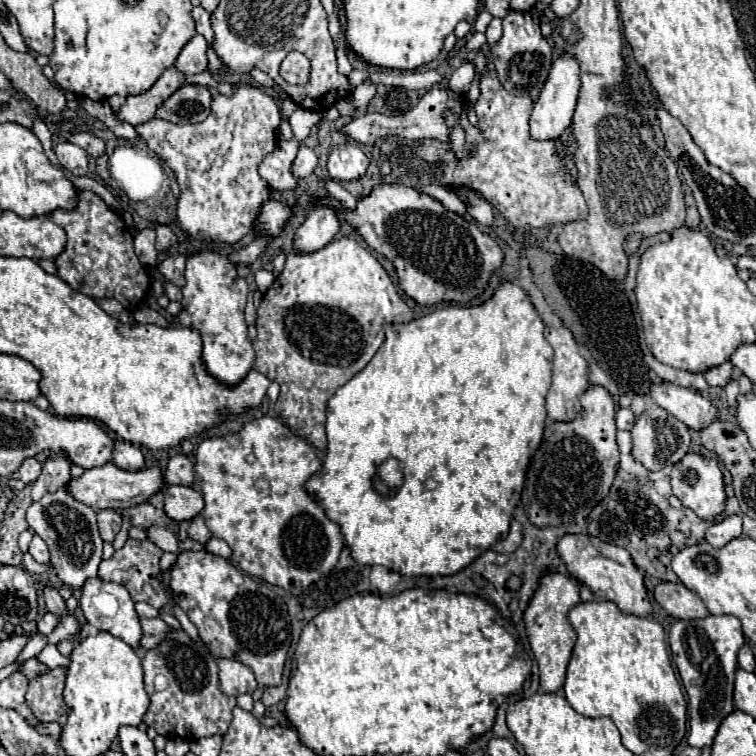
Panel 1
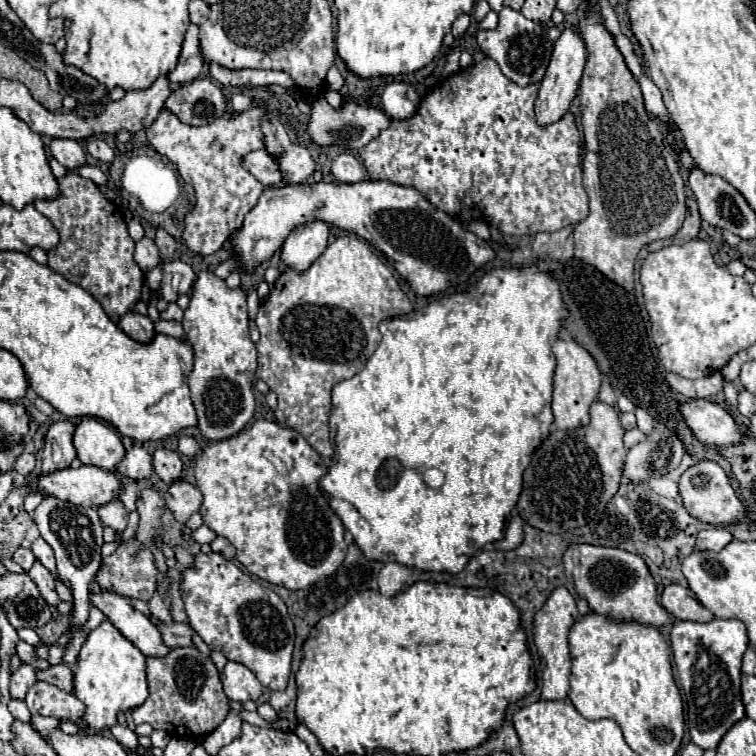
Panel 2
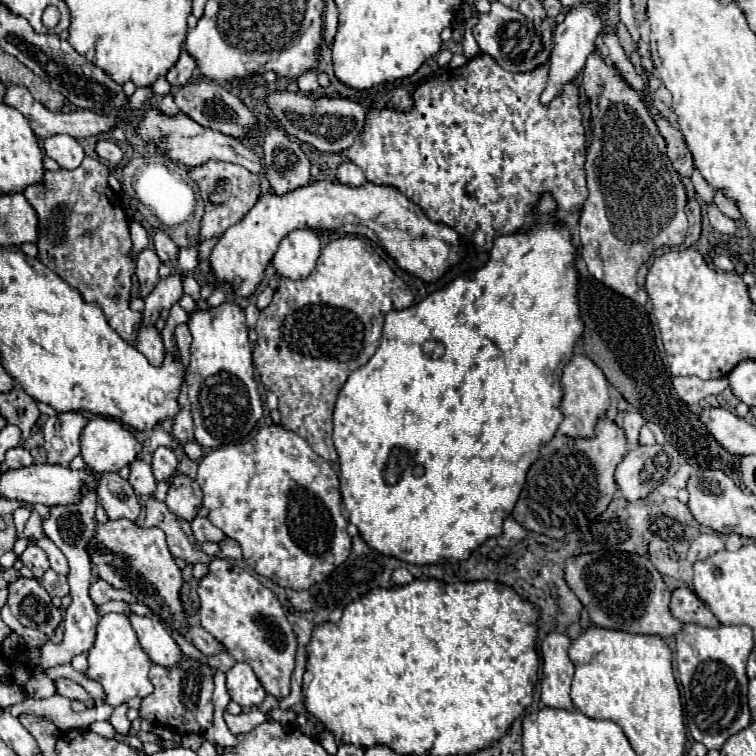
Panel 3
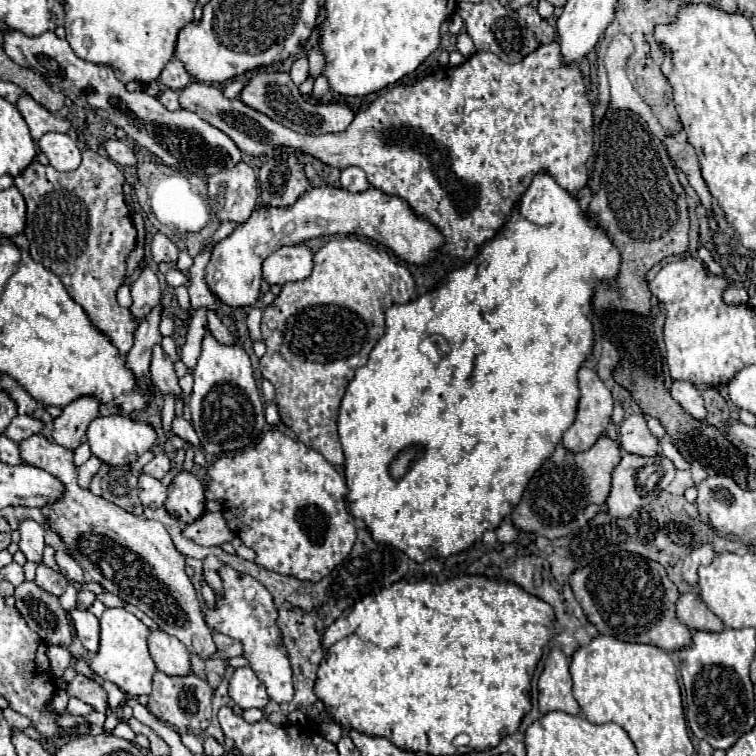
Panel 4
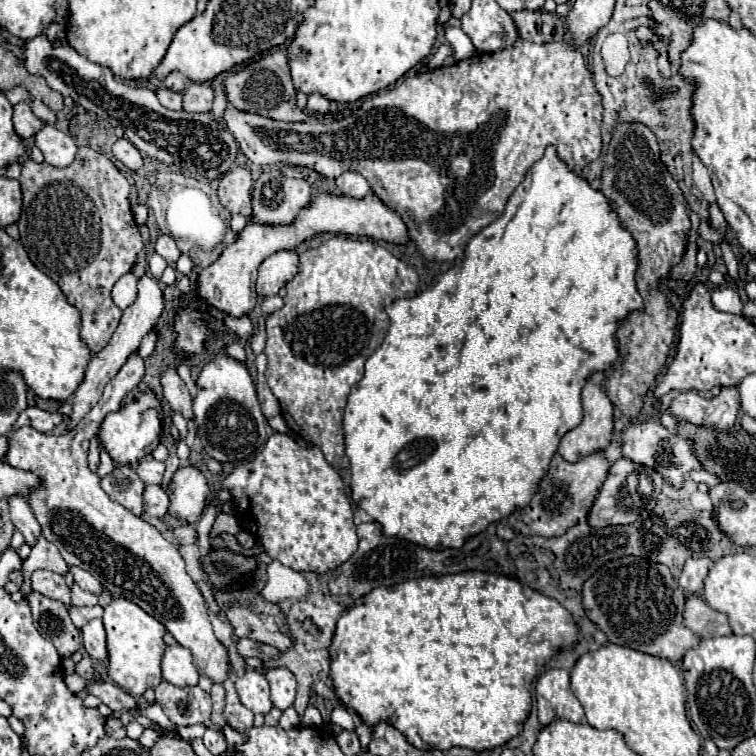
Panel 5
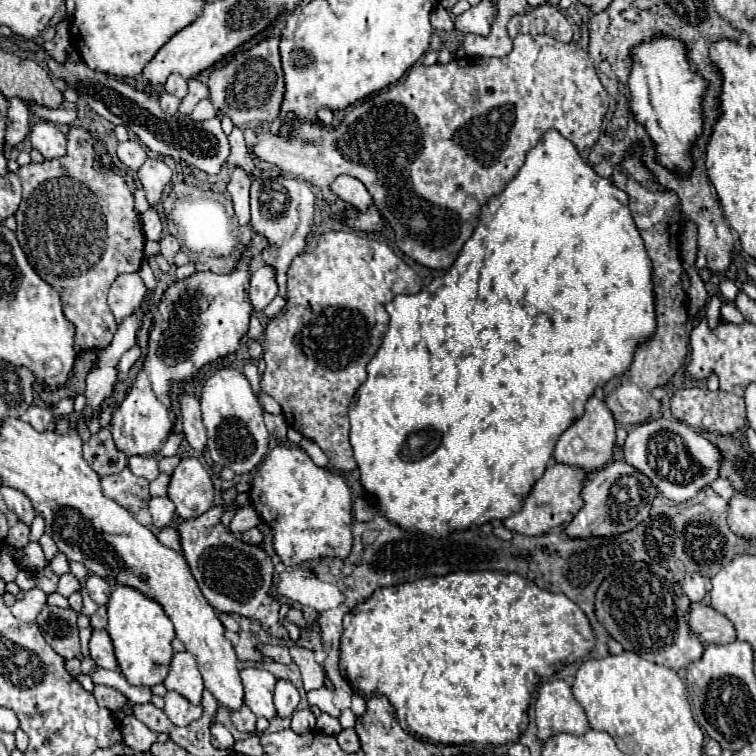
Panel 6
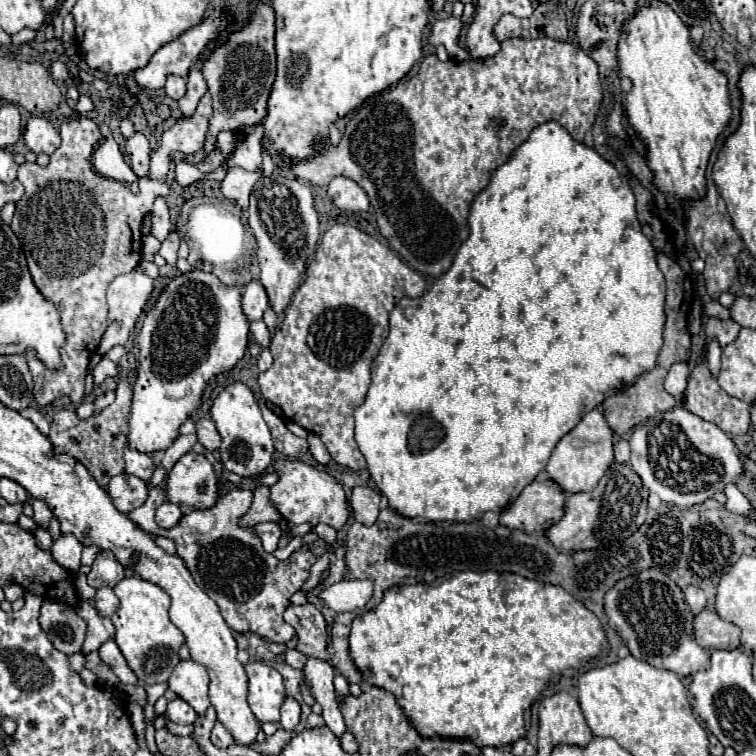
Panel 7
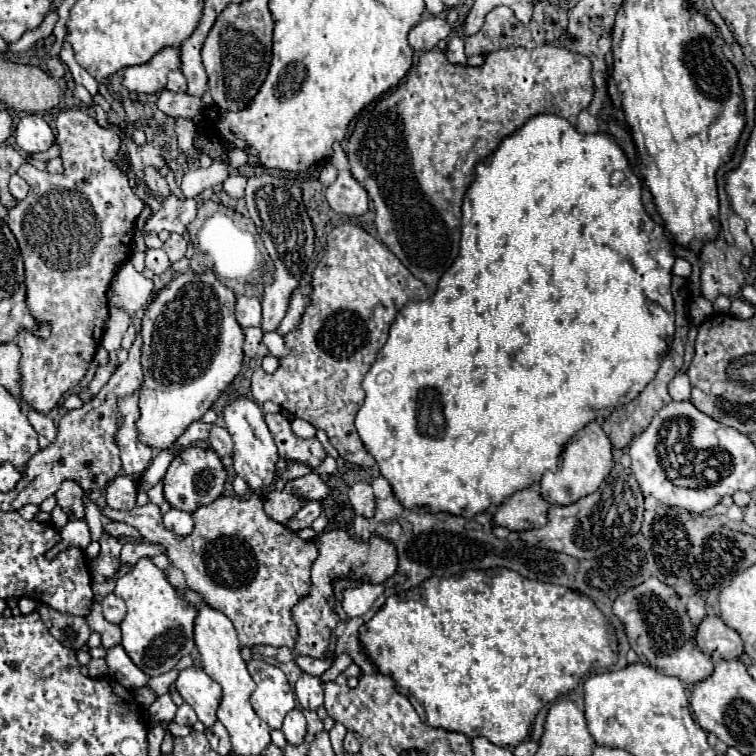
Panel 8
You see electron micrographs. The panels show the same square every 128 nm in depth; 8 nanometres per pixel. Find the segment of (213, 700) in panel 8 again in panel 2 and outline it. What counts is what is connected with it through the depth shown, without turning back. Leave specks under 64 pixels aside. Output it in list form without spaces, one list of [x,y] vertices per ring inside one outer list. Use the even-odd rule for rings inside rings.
[[[100,592],[90,596],[92,604],[98,606],[104,616],[118,626],[118,630],[144,654],[144,656],[166,656],[170,648],[164,644],[156,624],[152,624],[142,612],[130,606],[130,598],[122,598],[114,592]]]

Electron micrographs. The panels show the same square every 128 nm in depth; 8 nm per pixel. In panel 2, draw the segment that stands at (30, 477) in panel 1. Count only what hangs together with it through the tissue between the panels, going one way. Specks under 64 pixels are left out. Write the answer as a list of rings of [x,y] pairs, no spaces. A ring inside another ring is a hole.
[[[30,452],[20,454],[20,456],[16,458],[16,462],[14,462],[14,470],[16,470],[18,474],[22,474],[22,476],[28,476],[28,474],[34,470],[34,466],[36,466],[36,458],[34,458],[34,454],[30,454]]]

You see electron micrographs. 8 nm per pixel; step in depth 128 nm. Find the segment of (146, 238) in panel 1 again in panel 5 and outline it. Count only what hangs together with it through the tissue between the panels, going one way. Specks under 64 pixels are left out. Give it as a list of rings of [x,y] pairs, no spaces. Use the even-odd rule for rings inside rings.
[[[144,274],[138,280],[138,298],[136,298],[136,302],[122,312],[122,318],[120,318],[120,324],[118,324],[116,332],[112,334],[110,342],[98,354],[94,354],[94,358],[90,360],[90,364],[86,368],[82,384],[78,386],[78,390],[72,396],[72,408],[74,408],[74,412],[72,412],[70,420],[68,420],[68,428],[74,428],[96,406],[96,402],[102,396],[102,390],[104,390],[106,382],[110,378],[114,378],[114,374],[122,368],[122,364],[128,360],[128,356],[140,346],[142,338],[152,330],[152,326],[156,324],[156,320],[160,318],[160,314],[162,314],[162,288],[158,286],[158,280],[154,280],[152,276]]]

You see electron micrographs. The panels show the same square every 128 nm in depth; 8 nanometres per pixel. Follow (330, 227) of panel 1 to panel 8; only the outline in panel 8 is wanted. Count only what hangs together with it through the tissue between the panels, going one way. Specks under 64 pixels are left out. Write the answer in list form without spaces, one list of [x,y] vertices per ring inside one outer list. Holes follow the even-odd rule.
[[[238,296],[238,300],[236,300],[236,320],[242,328],[260,326],[260,320],[262,320],[260,300],[248,298],[248,296]]]

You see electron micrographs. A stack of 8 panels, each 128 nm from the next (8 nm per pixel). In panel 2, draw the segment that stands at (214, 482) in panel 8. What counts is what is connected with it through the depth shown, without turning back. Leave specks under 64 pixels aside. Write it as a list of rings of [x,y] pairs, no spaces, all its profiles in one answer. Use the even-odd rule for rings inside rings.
[[[176,480],[168,488],[166,506],[168,510],[172,510],[178,522],[186,522],[202,506],[202,494],[194,484],[186,480]]]

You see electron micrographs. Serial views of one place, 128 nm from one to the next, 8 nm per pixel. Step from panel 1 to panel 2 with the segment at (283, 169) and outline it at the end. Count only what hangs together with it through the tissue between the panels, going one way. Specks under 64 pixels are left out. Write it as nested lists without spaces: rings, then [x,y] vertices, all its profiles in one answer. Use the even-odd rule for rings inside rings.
[[[266,150],[248,152],[242,158],[242,166],[250,174],[254,174],[254,178],[260,180],[264,186],[274,186],[274,184],[282,182],[282,174],[278,170],[278,164],[274,162],[274,158],[270,158],[270,154]]]

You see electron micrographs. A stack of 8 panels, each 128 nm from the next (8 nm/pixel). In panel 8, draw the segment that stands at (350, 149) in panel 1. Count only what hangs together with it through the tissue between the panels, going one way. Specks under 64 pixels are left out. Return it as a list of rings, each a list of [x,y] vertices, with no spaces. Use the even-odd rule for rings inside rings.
[[[338,142],[333,145],[329,161],[338,168],[336,182],[332,186],[328,186],[328,190],[326,190],[326,200],[328,200],[330,208],[336,210],[338,214],[346,214],[346,216],[366,214],[368,212],[368,192],[350,174],[348,159]]]

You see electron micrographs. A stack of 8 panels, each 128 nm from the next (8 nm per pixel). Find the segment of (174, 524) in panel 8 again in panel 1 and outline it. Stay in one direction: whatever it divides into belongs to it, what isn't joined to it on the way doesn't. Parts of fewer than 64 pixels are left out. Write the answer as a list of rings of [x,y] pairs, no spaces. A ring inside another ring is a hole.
[[[116,440],[114,444],[114,458],[112,462],[128,472],[136,472],[144,468],[144,454],[140,452],[138,446],[124,442],[124,440]]]

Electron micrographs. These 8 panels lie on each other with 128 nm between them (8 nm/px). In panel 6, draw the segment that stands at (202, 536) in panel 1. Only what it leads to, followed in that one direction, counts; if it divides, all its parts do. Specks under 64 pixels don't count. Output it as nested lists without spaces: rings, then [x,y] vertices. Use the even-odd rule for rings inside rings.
[[[252,506],[238,508],[236,514],[234,514],[234,518],[232,518],[232,522],[230,522],[230,530],[232,530],[234,534],[242,534],[242,532],[246,532],[246,530],[250,530],[250,528],[256,528],[260,522],[262,522],[262,520],[260,520],[258,512],[256,512]],[[162,528],[160,534],[158,534],[158,540],[160,540],[164,546],[168,546],[168,548],[172,548],[172,550],[176,550],[176,552],[182,550],[182,548],[180,548],[178,532],[174,532],[172,528]]]

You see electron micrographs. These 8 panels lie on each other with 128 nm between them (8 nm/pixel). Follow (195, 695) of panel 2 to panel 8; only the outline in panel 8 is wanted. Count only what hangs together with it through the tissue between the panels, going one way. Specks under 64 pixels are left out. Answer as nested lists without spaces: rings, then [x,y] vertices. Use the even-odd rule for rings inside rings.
[[[182,704],[182,706],[178,706],[174,722],[182,724],[182,726],[192,726],[194,722],[198,722],[198,718],[196,718],[196,712],[188,704]]]

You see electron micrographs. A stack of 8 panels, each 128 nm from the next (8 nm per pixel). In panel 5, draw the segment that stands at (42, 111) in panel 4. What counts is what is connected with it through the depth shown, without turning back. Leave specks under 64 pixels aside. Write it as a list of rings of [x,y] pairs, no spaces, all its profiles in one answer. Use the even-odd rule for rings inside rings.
[[[18,102],[14,106],[14,130],[20,138],[32,138],[42,128],[42,120],[38,120],[26,102]]]

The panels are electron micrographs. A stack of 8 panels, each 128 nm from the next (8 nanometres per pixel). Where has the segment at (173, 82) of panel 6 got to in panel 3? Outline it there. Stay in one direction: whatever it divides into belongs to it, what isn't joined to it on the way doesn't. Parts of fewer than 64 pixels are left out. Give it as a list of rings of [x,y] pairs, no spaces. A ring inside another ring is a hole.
[[[182,50],[178,62],[168,70],[166,80],[168,80],[172,86],[184,86],[184,84],[188,84],[188,80],[192,78],[194,68],[196,68],[194,58],[192,58],[186,50]]]

